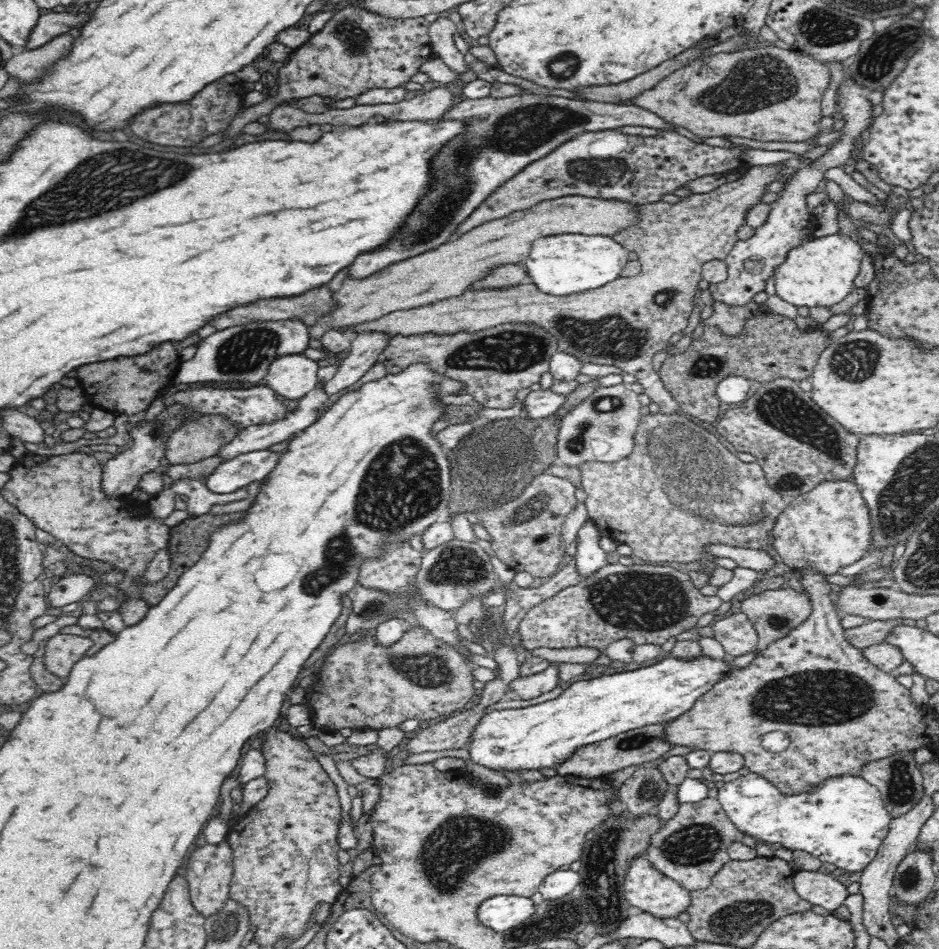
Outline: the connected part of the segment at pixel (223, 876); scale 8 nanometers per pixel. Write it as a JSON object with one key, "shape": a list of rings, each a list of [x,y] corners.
{"shape":[[[227,841],[205,844],[191,853],[184,877],[188,881],[192,904],[205,919],[224,908],[224,902],[229,900],[232,876],[233,852]]]}

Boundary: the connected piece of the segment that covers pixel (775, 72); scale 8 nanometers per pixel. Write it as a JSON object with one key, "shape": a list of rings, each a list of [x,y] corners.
{"shape":[[[775,45],[743,48],[732,53],[720,52],[692,60],[663,78],[650,90],[631,100],[632,105],[649,110],[666,122],[693,132],[697,137],[735,136],[764,142],[805,142],[823,131],[821,100],[828,90],[832,73],[815,56],[802,55]]]}

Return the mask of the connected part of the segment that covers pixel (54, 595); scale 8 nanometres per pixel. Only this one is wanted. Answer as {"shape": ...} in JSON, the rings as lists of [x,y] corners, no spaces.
{"shape":[[[68,574],[52,584],[46,600],[52,608],[63,608],[72,602],[79,603],[81,599],[86,599],[93,586],[92,575]]]}

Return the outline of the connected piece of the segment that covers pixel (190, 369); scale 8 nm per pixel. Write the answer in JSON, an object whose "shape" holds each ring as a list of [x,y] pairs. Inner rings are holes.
{"shape":[[[288,318],[288,320],[268,320],[266,322],[252,322],[248,328],[228,328],[228,330],[220,330],[212,336],[208,336],[206,340],[201,340],[197,347],[196,354],[186,361],[181,361],[176,369],[176,374],[170,385],[192,384],[192,382],[238,382],[238,384],[260,384],[260,380],[268,374],[270,364],[286,354],[303,354],[308,348],[310,340],[309,328],[301,320],[297,318]]]}

